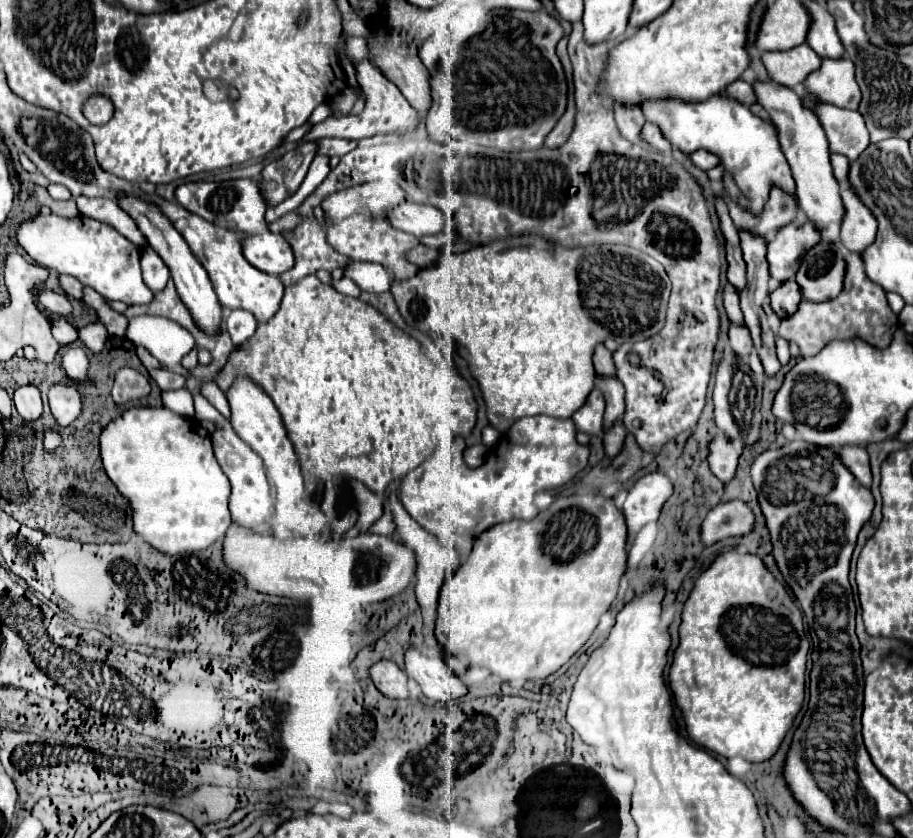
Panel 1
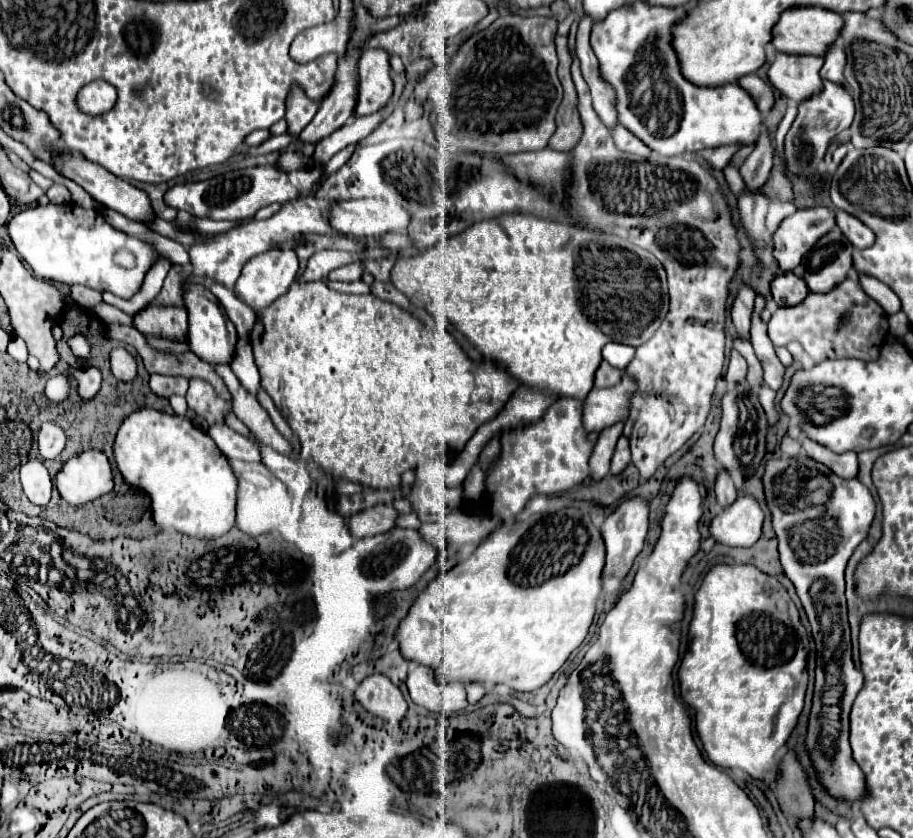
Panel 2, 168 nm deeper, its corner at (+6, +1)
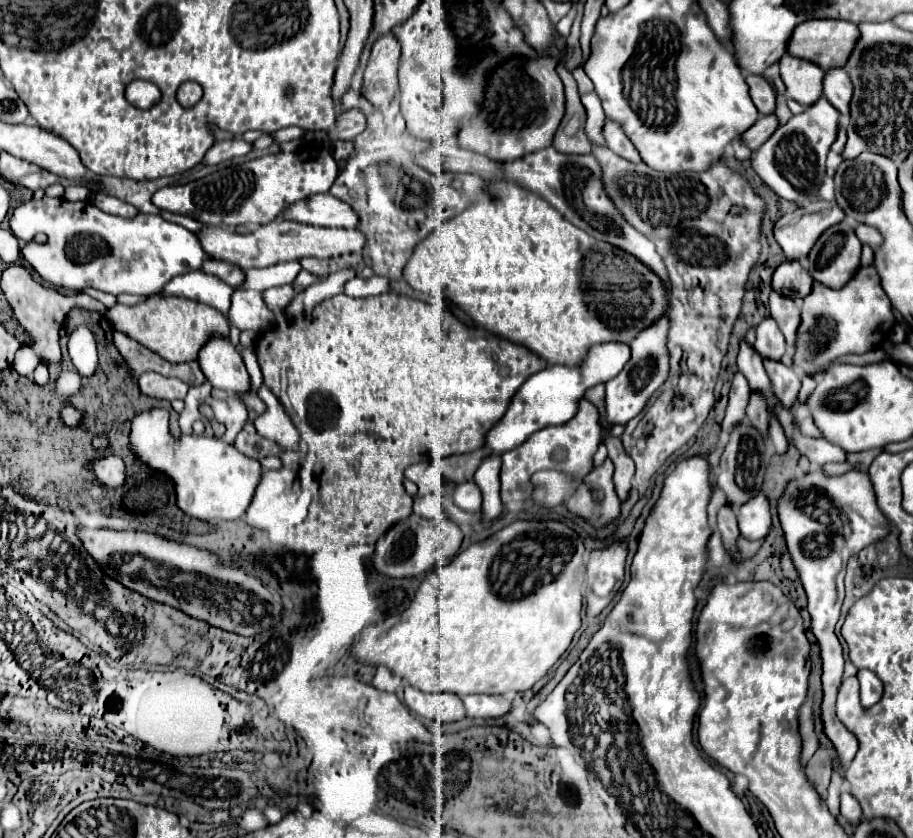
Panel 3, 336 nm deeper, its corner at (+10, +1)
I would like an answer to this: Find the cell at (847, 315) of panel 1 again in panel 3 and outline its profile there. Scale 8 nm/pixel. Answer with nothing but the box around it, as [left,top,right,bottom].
[754,317,786,359]

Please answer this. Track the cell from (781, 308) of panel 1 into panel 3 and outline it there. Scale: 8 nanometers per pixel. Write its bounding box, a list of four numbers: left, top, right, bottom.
[772,261,812,299]

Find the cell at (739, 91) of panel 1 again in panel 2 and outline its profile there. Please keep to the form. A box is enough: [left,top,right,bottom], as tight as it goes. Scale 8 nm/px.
[738,75,774,113]

